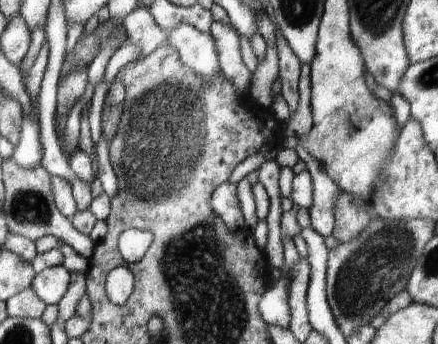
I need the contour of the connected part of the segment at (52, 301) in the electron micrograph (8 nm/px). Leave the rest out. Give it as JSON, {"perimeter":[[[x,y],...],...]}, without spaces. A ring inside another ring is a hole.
{"perimeter":[[[58,266],[38,275],[35,289],[49,306],[59,306],[69,294],[71,283],[72,272],[66,266]]]}

